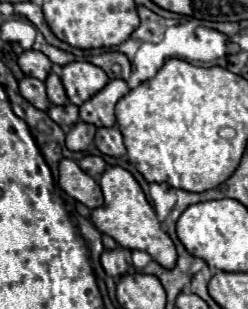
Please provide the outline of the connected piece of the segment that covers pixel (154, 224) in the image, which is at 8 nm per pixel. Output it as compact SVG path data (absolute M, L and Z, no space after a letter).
M112 166L112 168L106 168L102 174L100 174L100 188L102 188L102 194L104 194L104 204L100 208L94 208L92 214L90 214L90 220L92 224L112 236L122 248L128 248L128 250L144 250L148 252L160 266L164 268L172 268L176 264L176 248L174 248L174 242L170 240L170 236L162 230L158 218L156 218L156 212L152 208L152 204L146 200L140 184L136 182L136 178L120 168L120 166Z

